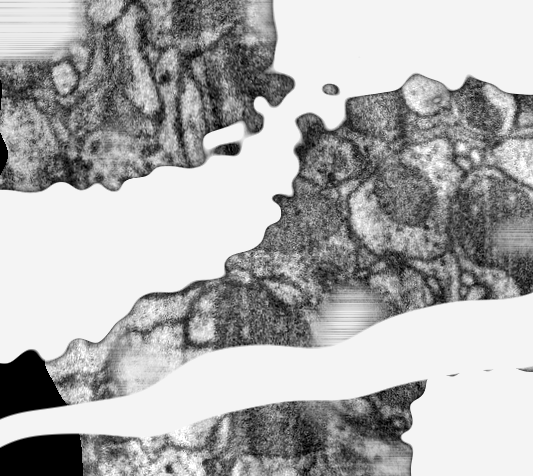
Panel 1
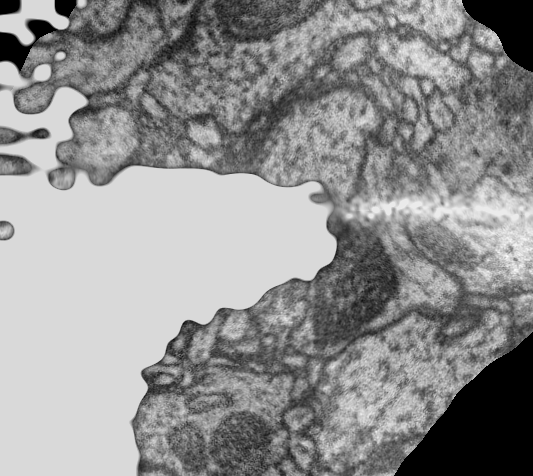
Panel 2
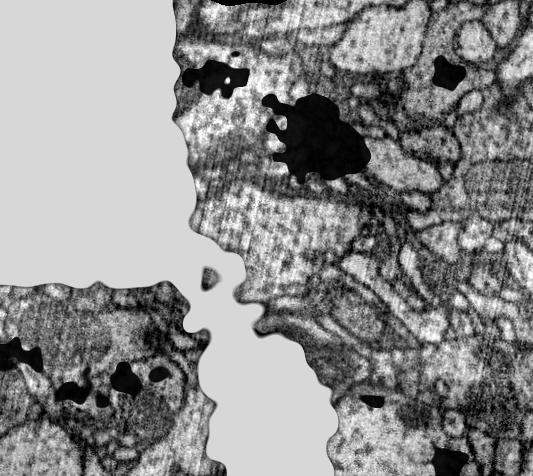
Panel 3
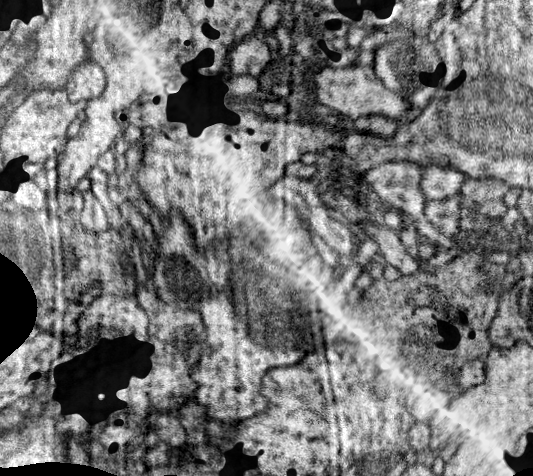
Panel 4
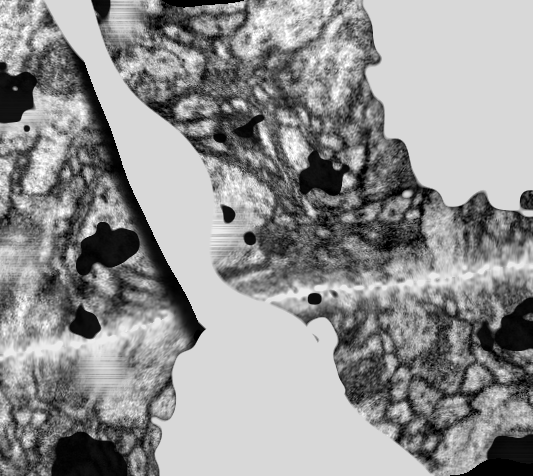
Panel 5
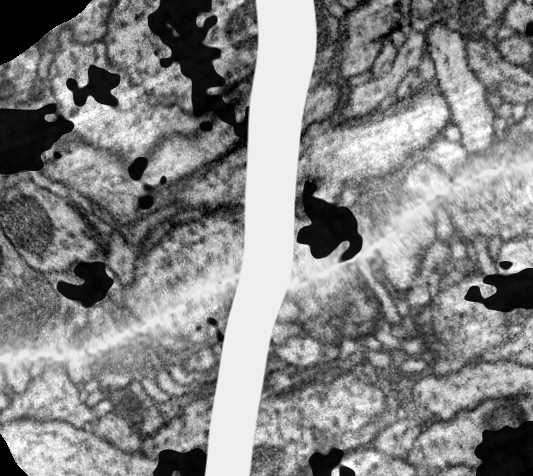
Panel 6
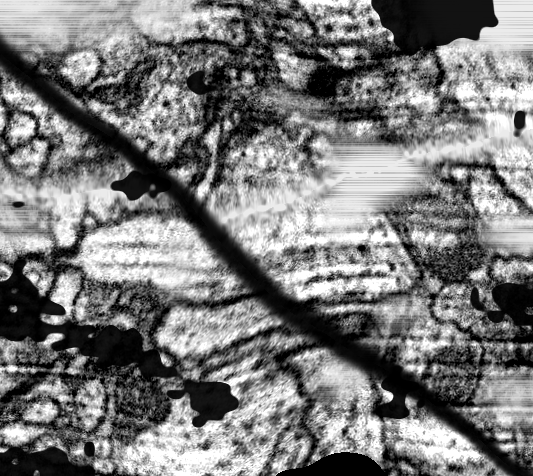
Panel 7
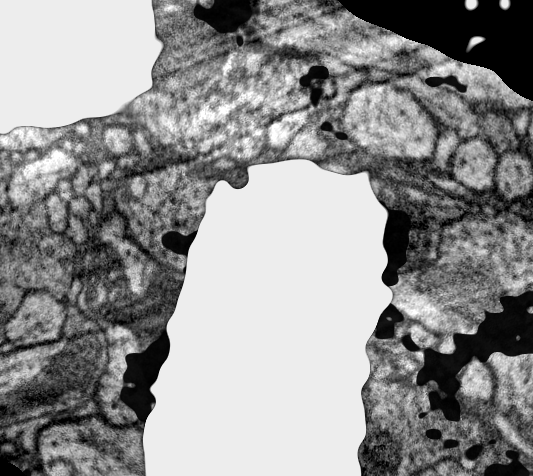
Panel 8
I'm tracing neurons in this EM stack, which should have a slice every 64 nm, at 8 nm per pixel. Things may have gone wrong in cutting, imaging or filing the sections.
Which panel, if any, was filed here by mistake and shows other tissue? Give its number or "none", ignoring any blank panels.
1

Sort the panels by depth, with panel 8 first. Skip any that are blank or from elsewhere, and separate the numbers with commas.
8, 2, 4, 3, 5, 6, 7

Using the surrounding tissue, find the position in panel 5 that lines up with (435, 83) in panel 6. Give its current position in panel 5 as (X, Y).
(426, 264)

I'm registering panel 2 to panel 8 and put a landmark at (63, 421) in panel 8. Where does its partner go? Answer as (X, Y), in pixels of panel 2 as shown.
(487, 303)

